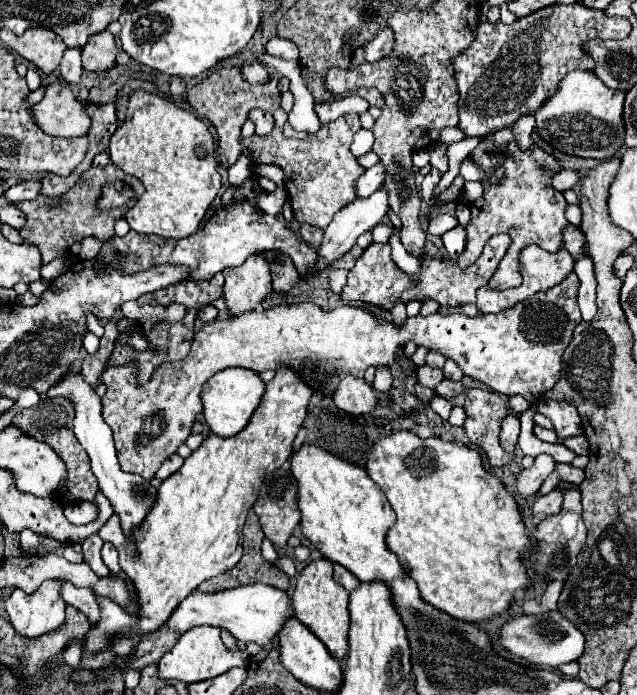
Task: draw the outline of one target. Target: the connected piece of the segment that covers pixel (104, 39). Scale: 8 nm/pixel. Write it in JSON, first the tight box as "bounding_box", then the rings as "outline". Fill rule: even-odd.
{"bounding_box":[81,30,117,72],"outline":[[[109,30],[89,36],[89,44],[81,46],[81,62],[87,72],[105,72],[115,66],[117,46]]]}

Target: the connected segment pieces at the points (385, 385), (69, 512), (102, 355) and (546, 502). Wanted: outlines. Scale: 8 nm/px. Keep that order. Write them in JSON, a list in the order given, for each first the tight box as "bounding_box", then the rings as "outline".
[{"bounding_box":[373,368,393,392],"outline":[[[375,368],[375,380],[373,380],[373,388],[379,392],[389,392],[393,384],[391,372],[387,368]]]},{"bounding_box":[63,502,97,524],"outline":[[[79,502],[65,506],[63,514],[71,524],[89,524],[93,518],[97,518],[97,508],[93,502]]]},{"bounding_box":[81,316,119,386],"outline":[[[115,316],[113,320],[107,320],[107,322],[103,324],[105,334],[103,334],[103,338],[101,338],[99,350],[97,350],[93,356],[87,356],[87,358],[83,360],[81,374],[85,376],[85,380],[87,380],[91,386],[95,386],[95,384],[99,382],[101,370],[105,368],[105,362],[109,360],[109,356],[111,356],[111,352],[113,352],[113,342],[115,342],[115,338],[117,338],[117,334],[119,334],[119,332],[117,332],[117,320],[119,320],[119,316]]]},{"bounding_box":[531,490,563,520],"outline":[[[553,490],[551,494],[547,496],[539,496],[531,508],[533,512],[533,518],[535,520],[541,520],[549,514],[557,514],[557,510],[561,510],[561,504],[563,504],[563,494],[561,490]]]}]

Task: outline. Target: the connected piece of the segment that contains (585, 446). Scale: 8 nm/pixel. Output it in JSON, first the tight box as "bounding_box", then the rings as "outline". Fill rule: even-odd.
{"bounding_box":[562,434,589,455],"outline":[[[583,434],[566,438],[562,444],[573,450],[577,455],[589,455],[589,442]]]}

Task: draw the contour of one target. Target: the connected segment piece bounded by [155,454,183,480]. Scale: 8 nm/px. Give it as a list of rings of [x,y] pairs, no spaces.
[[[173,454],[169,460],[165,460],[165,462],[161,464],[161,468],[157,470],[155,478],[157,478],[157,480],[165,480],[165,478],[169,478],[173,472],[177,472],[181,466],[183,466],[183,458],[181,458],[179,454]]]

